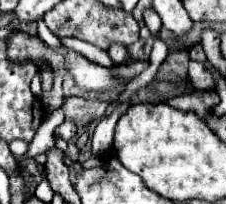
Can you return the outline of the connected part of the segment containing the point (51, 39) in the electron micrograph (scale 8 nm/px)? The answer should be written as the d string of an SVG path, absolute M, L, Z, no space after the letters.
M38 19L36 21L36 25L38 25L38 35L40 35L40 39L44 39L48 45L52 45L52 47L58 47L60 45L60 41L58 41L58 37L46 27L46 23L42 21L42 19Z

